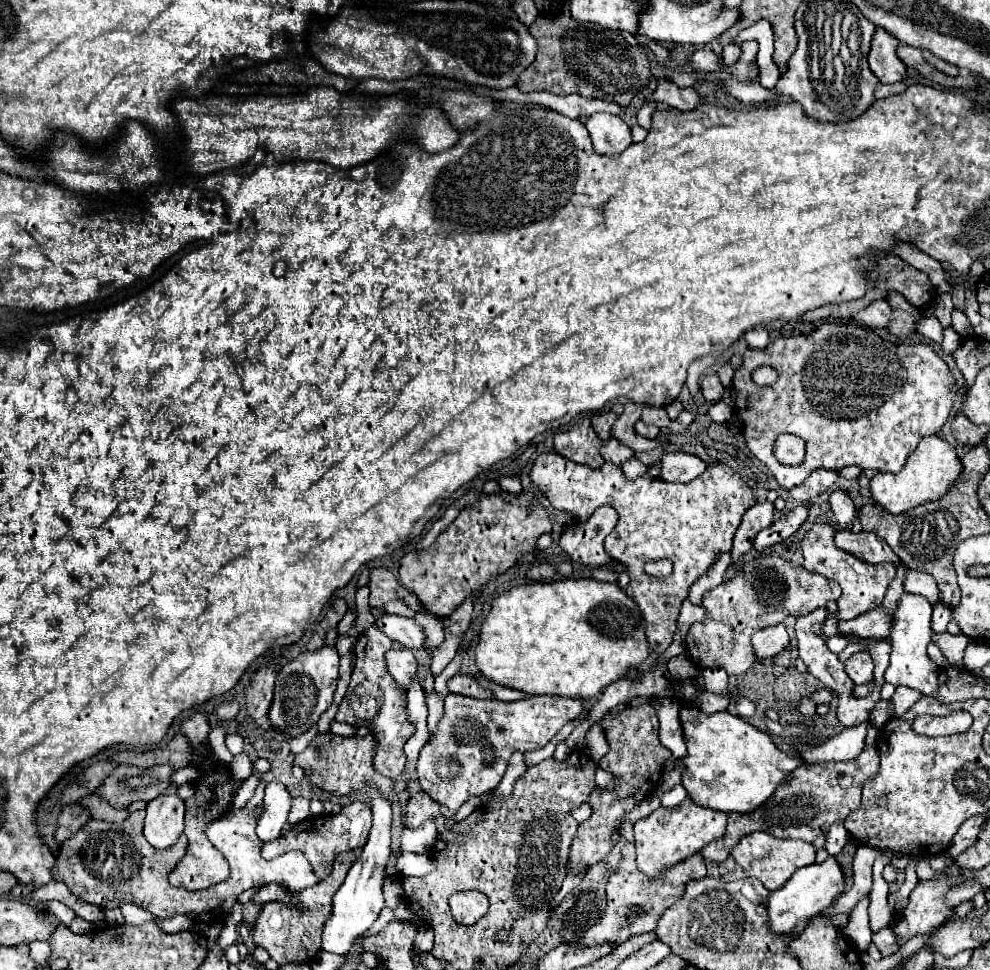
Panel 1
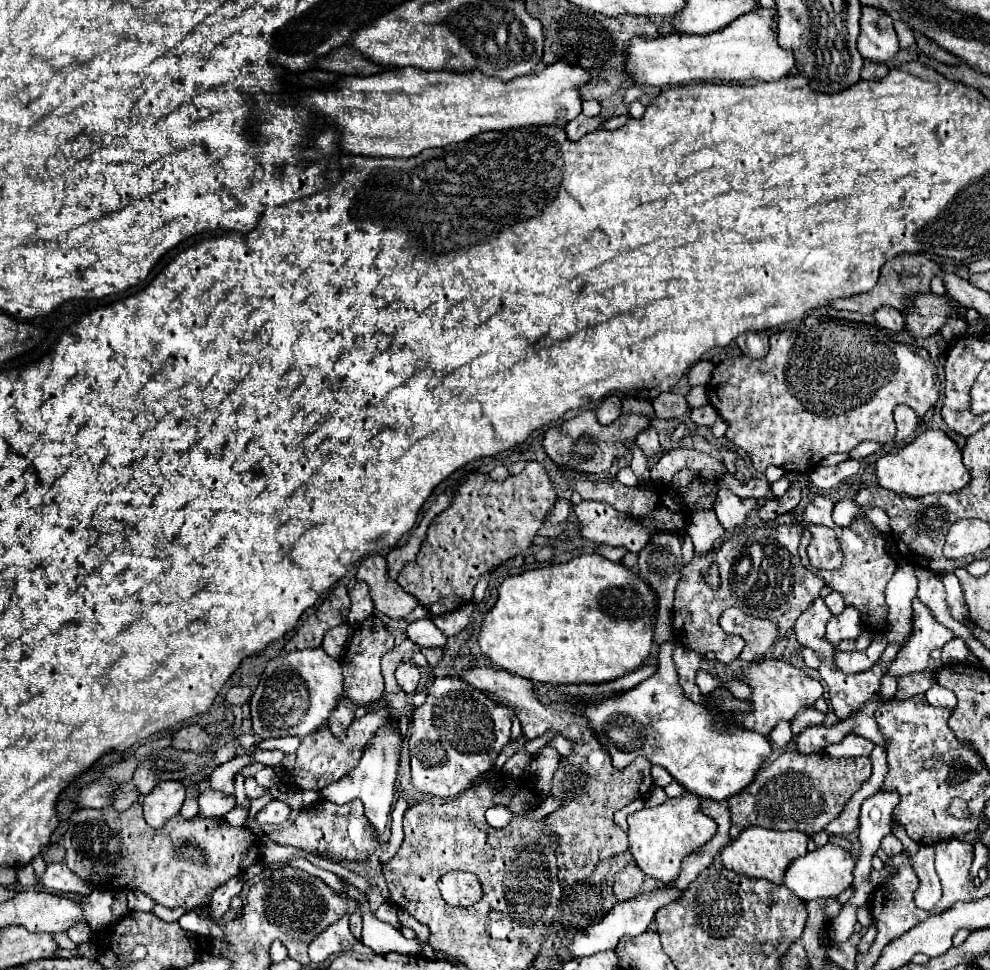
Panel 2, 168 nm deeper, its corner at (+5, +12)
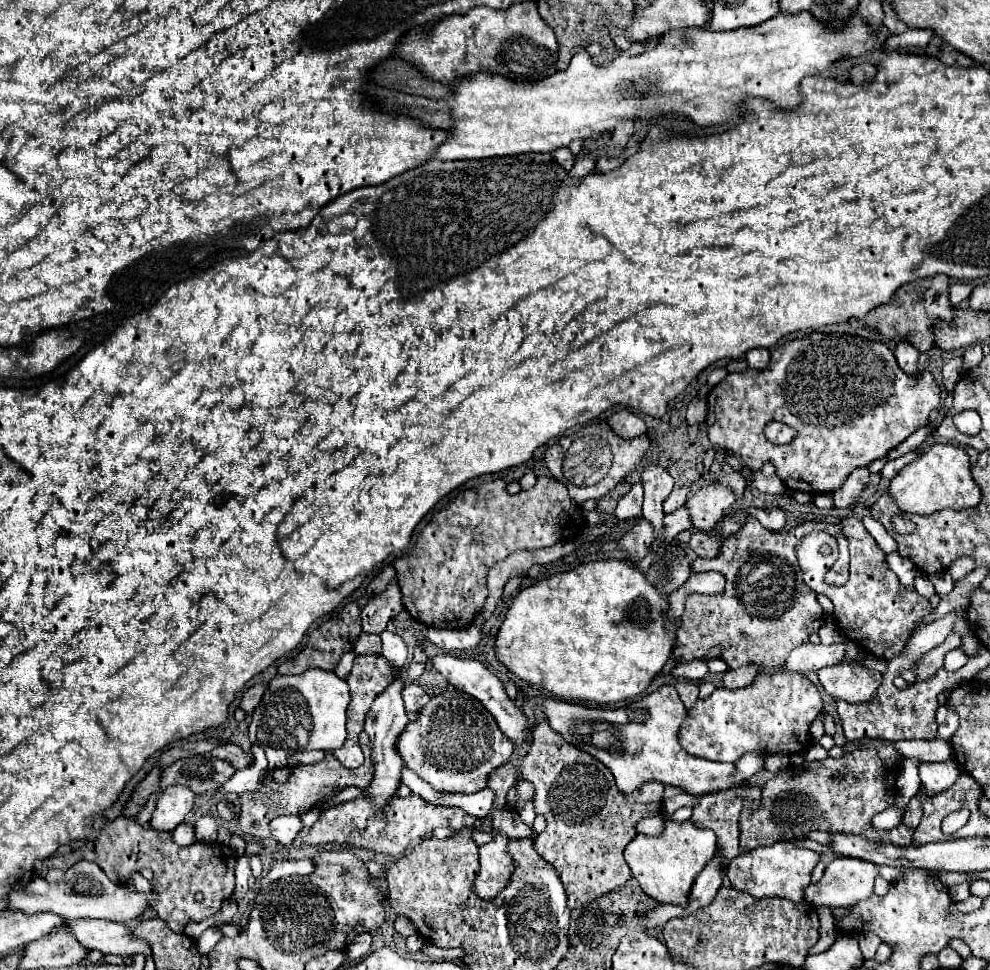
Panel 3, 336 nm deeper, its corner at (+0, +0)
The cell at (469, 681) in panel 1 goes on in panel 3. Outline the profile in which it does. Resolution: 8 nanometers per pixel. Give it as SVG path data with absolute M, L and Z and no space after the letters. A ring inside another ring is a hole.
M549 724L539 726L539 730L535 732L533 746L521 762L521 778L535 786L533 806L535 812L541 814L547 822L543 834L535 836L533 848L545 862L549 862L557 870L567 892L567 906L571 910L583 908L591 900L623 886L631 878L631 870L623 860L623 850L637 836L635 826L639 824L639 820L661 814L663 786L659 782L645 782L639 792L623 796L615 786L613 774L599 760L565 742L557 732L549 728Z

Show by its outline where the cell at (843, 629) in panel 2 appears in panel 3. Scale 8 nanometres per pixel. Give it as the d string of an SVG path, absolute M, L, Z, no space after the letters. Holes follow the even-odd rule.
M803 644L799 648L795 648L787 662L785 662L785 670L793 672L793 674L805 674L811 670L821 670L825 666L833 666L839 664L845 656L845 644L831 644L831 646L823 646L823 644Z

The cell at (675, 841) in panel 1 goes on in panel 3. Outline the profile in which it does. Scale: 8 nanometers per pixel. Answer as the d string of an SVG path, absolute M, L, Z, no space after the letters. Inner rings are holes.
M667 820L661 836L637 834L625 848L625 862L647 896L661 904L685 906L689 902L689 890L695 882L695 876L713 858L715 848L717 836L711 830L701 830L691 820L683 824Z

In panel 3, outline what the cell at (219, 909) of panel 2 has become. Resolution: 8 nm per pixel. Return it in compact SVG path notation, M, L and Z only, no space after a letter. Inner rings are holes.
M241 854L241 856L237 858L235 878L237 878L237 886L235 886L233 896L235 896L235 898L241 898L241 896L249 890L249 878L251 878L251 866L249 866L249 856L247 856L247 854Z

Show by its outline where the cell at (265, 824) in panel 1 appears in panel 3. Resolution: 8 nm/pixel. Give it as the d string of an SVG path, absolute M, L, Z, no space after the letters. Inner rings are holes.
M277 816L271 820L271 836L283 844L291 846L297 834L303 830L303 820L299 816Z

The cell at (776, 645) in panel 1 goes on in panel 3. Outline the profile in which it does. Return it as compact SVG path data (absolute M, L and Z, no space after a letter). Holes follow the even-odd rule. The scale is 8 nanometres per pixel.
M743 666L739 670L729 670L723 676L723 688L729 688L729 690L745 688L745 686L749 686L755 680L757 672L759 672L757 666Z

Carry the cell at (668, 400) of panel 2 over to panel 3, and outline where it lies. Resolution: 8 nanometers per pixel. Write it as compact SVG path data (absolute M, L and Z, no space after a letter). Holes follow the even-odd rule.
M693 398L687 408L687 422L689 424L703 424L707 416L707 400L705 398Z

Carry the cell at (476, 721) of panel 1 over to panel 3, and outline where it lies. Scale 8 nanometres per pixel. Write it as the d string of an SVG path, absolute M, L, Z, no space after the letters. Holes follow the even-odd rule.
M449 686L429 700L415 722L405 726L401 740L397 740L397 750L405 766L435 790L471 794L485 788L489 772L509 762L515 748L513 742L501 734L497 722L479 700Z

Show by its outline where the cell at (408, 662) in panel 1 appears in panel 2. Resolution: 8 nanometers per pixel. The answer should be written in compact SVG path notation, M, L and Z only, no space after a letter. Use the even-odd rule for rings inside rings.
M402 662L396 668L396 680L398 680L398 684L402 686L402 690L406 694L412 694L418 688L418 682L420 682L418 666L414 666L412 662Z

